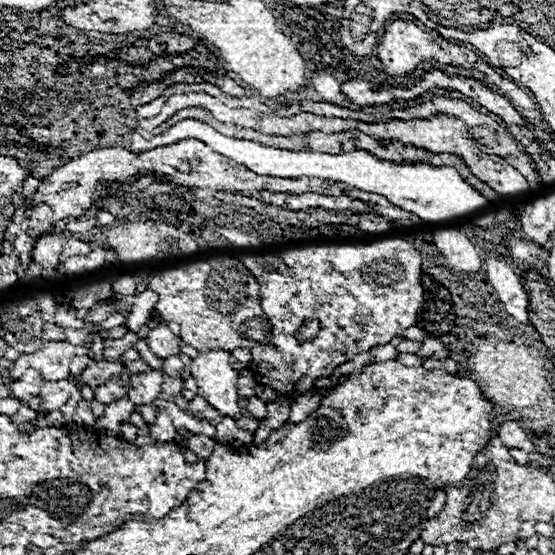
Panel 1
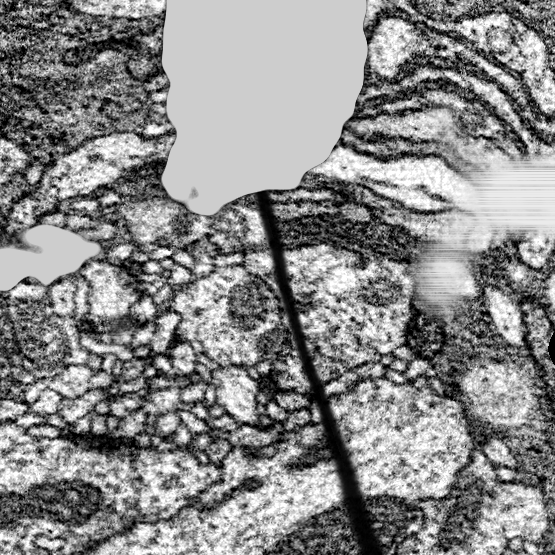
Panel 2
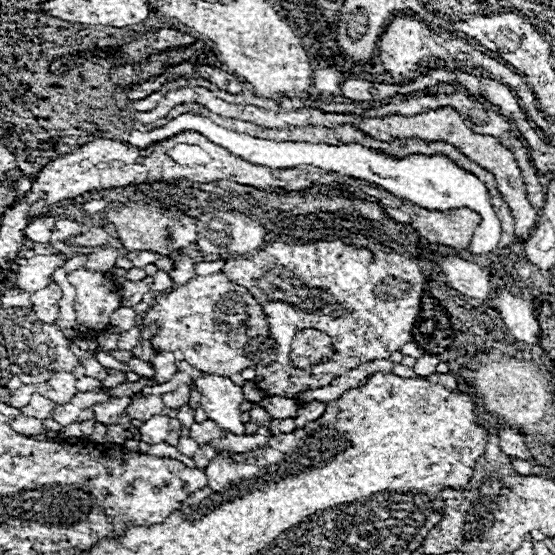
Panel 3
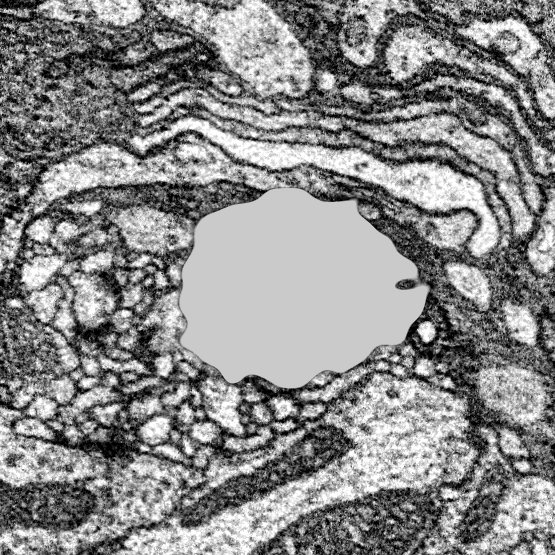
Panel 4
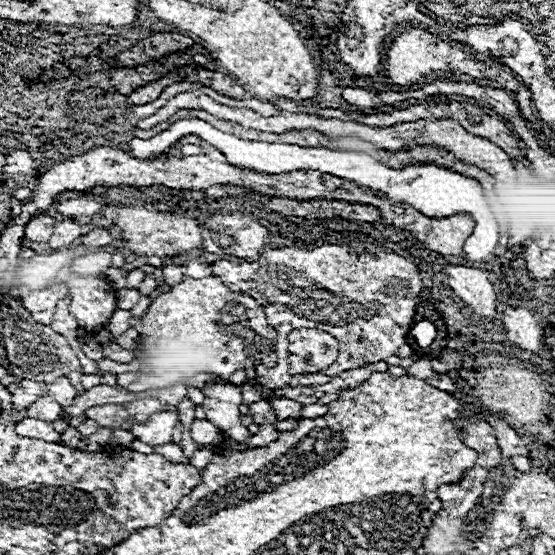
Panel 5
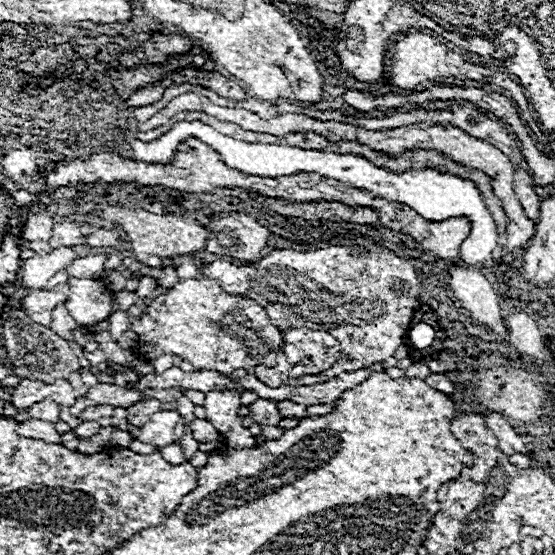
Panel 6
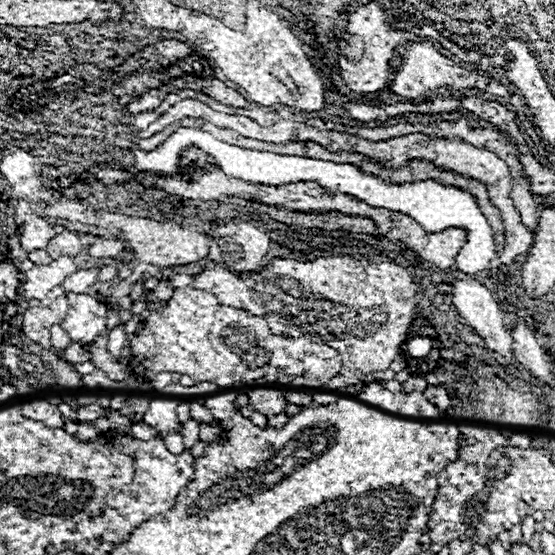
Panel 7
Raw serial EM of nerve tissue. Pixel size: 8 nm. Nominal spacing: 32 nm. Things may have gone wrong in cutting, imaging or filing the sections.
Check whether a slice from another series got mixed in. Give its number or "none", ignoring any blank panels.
none

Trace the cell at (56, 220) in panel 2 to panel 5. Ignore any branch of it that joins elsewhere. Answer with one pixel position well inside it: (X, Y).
(40, 230)

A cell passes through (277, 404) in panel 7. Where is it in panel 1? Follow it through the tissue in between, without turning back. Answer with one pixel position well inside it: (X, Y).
(257, 408)

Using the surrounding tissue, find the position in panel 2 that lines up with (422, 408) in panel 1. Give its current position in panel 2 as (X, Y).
(408, 427)

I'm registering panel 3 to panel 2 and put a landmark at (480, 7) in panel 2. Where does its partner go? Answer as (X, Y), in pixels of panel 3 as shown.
(487, 4)

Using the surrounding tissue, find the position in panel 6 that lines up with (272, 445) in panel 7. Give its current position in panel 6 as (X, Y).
(271, 455)

